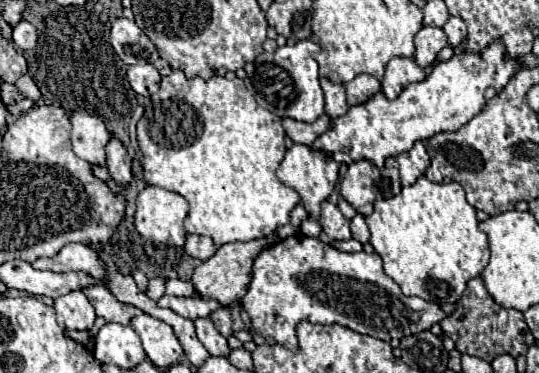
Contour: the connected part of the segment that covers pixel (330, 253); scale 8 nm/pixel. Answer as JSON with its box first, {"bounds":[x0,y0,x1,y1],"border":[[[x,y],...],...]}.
{"bounds":[241,235,443,351],"border":[[[291,235],[281,239],[279,243],[269,245],[263,249],[251,267],[251,283],[247,287],[247,293],[241,297],[241,319],[245,325],[245,331],[257,333],[265,339],[275,339],[275,343],[297,351],[297,325],[301,321],[309,323],[337,323],[351,331],[371,335],[383,341],[389,339],[401,339],[405,335],[415,335],[425,329],[431,329],[431,325],[439,323],[443,319],[443,311],[425,299],[419,297],[405,297],[399,289],[399,285],[383,273],[383,265],[377,253],[343,253],[331,247],[329,243],[323,243],[315,237],[305,235]]]}

